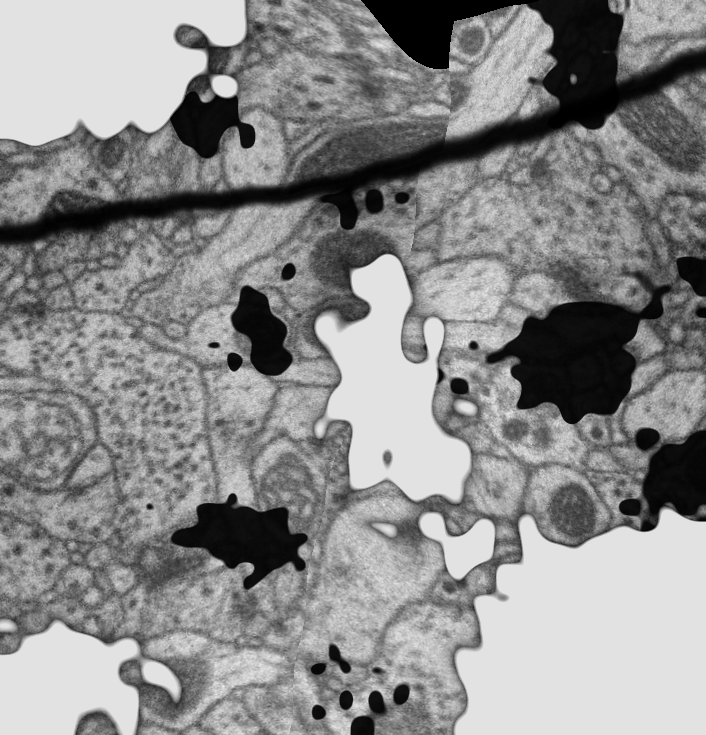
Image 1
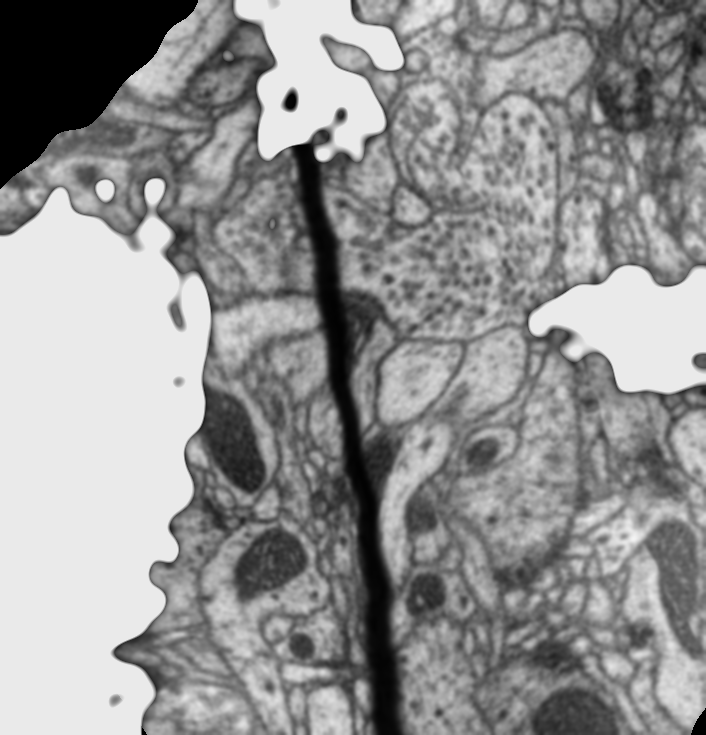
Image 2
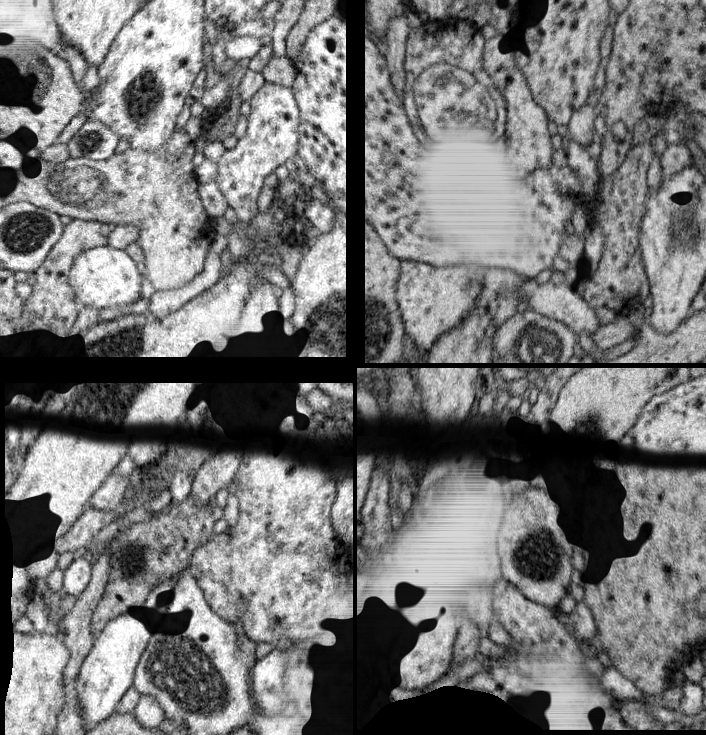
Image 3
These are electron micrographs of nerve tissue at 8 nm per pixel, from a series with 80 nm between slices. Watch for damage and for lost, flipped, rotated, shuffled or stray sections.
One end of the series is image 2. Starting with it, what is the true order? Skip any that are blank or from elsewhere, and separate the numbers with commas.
2, 3, 1

